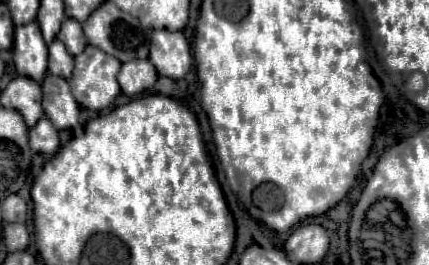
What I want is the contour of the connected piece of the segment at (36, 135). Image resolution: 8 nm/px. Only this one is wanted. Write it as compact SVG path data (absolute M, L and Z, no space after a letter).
M46 116L40 118L40 122L36 122L36 126L30 128L30 146L36 152L42 154L54 154L58 150L58 130L52 126L52 122L48 122Z

